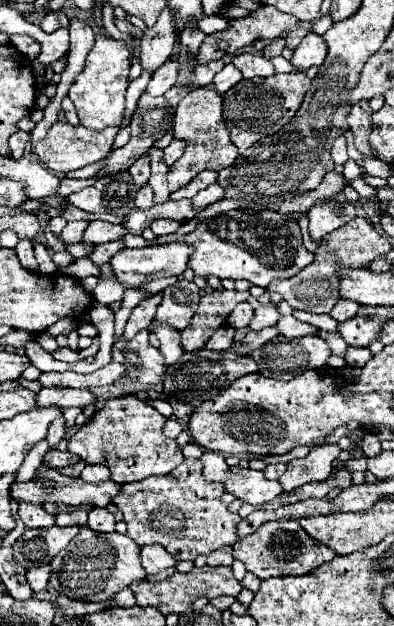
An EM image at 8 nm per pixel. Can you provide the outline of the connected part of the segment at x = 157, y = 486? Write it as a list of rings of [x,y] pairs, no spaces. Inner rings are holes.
[[[187,458],[183,466],[167,476],[149,476],[141,482],[123,484],[111,504],[125,514],[127,536],[139,546],[161,544],[175,560],[195,560],[199,554],[207,556],[213,550],[239,542],[237,524],[241,516],[227,510],[221,502],[223,486],[207,482],[201,470],[203,462],[199,458]]]

